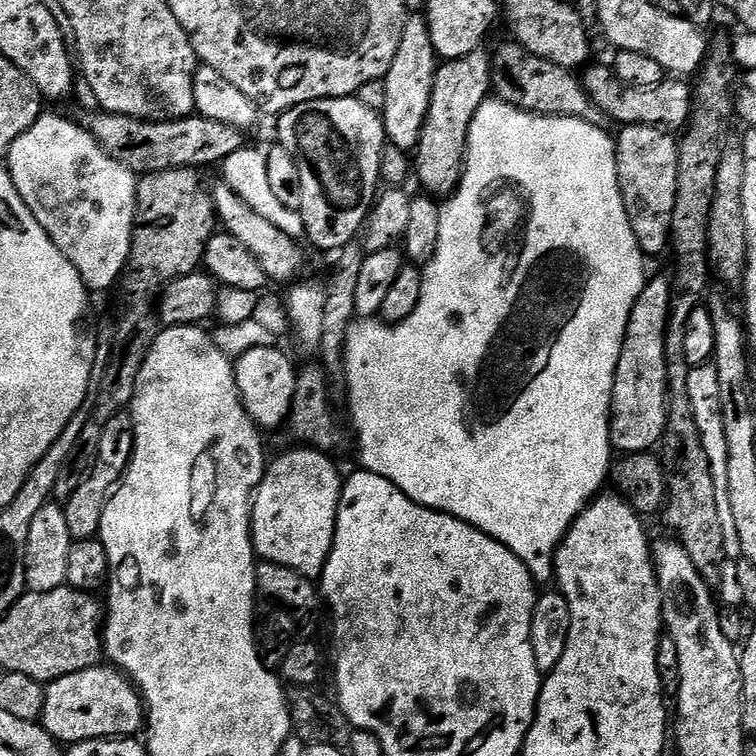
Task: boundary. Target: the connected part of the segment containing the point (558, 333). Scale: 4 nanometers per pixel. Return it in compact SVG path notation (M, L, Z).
M489 98L478 106L478 114L474 114L474 122L470 122L470 134L468 135L468 151L464 154L464 170L460 174L460 185L455 192L443 201L440 210L440 225L438 226L438 246L428 263L422 268L422 294L418 298L418 306L410 318L406 318L397 324L385 323L380 318L360 318L351 323L345 335L344 344L344 370L343 382L348 383L348 408L352 411L352 428L356 431L356 444L360 447L359 467L366 472L378 474L378 478L386 478L402 490L402 494L409 496L415 504L421 504L427 508L433 508L439 512L450 514L502 542L513 552L515 556L530 570L532 579L537 582L551 581L554 576L554 561L556 559L556 547L568 533L568 527L580 516L580 511L591 504L597 496L601 495L600 488L610 476L610 469L614 464L614 449L610 438L608 422L612 414L612 387L614 386L614 374L618 366L618 358L622 350L622 342L626 334L626 326L630 318L630 310L638 298L642 287L640 271L646 263L638 242L634 238L634 230L630 230L630 218L626 218L626 206L622 202L622 194L618 186L618 170L616 169L616 145L613 137L603 128L596 128L590 122L579 120L573 116L537 116L534 112L524 112L521 108L510 106L506 102L495 98Z

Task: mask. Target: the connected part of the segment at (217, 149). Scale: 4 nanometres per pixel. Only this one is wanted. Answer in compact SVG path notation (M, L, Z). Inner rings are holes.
M96 110L93 116L82 120L82 124L107 156L114 158L114 162L126 166L126 170L136 173L137 177L149 176L151 172L161 172L171 168L205 170L204 168L210 167L211 164L220 166L226 158L230 157L230 154L235 154L238 150L246 147L245 129L235 128L226 122L214 122L214 118L206 118L199 114L183 116L180 120L171 118L140 120L136 116L123 116L122 114Z

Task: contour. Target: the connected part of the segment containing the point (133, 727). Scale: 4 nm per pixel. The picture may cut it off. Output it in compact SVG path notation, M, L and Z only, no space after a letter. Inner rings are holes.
M93 666L86 670L78 670L74 674L66 674L62 678L51 681L43 689L44 705L41 706L39 723L61 745L71 746L83 740L103 740L105 738L132 738L142 728L142 701L131 680L115 667L100 668Z

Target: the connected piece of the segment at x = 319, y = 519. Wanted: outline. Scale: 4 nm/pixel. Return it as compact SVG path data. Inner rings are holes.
M295 446L264 469L264 477L252 498L252 547L261 561L281 564L309 578L319 577L334 542L336 515L340 505L342 475L331 455L315 448Z

